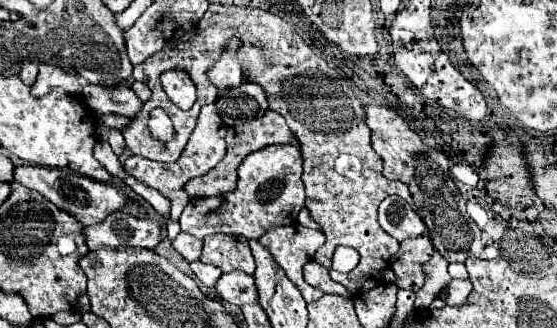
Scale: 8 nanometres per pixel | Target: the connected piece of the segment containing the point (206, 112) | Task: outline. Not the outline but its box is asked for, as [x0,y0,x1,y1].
[123,105,227,219]

